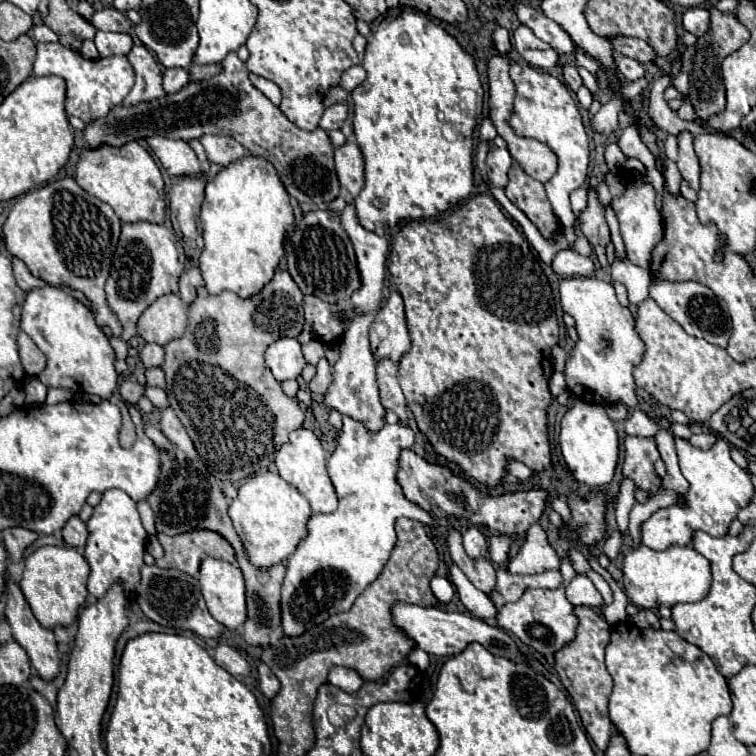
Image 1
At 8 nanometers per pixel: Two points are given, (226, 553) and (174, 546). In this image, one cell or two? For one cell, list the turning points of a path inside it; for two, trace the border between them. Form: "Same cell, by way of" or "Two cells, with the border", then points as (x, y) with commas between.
Same cell, by way of (200, 549)

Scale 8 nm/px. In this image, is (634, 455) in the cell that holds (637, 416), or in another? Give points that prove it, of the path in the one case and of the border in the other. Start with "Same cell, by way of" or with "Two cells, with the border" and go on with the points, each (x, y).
Two cells, with the border (627, 436), (654, 438)

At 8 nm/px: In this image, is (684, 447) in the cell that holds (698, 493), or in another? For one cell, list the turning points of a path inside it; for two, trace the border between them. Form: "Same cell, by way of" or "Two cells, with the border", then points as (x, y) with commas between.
Same cell, by way of (700, 471)

